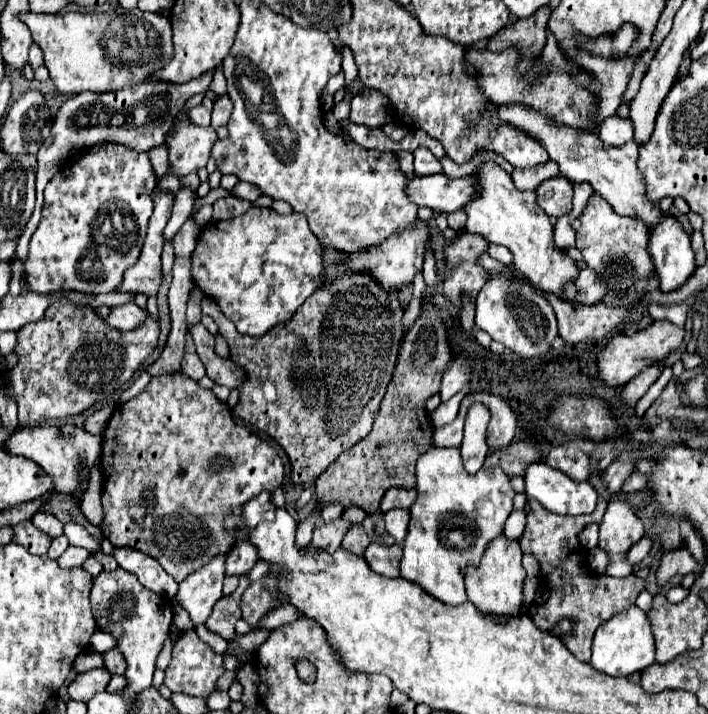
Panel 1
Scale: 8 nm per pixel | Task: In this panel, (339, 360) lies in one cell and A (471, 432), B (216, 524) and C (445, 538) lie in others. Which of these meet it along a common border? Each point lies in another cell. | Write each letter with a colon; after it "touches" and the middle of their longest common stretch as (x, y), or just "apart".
A: apart
B: touches (252, 428)
C: apart

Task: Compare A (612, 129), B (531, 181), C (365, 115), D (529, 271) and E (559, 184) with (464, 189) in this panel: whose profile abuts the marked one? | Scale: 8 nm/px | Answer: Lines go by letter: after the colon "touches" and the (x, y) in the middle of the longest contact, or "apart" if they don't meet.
A: apart
B: apart
C: apart
D: touches (477, 191)
E: apart

